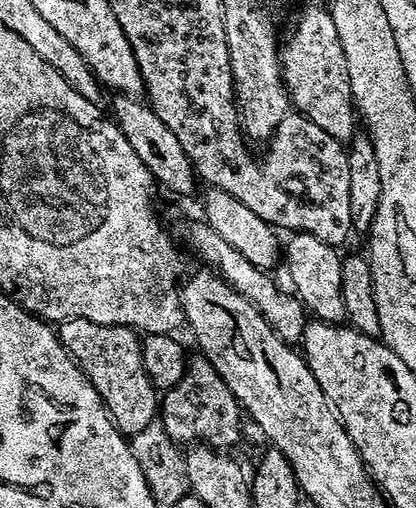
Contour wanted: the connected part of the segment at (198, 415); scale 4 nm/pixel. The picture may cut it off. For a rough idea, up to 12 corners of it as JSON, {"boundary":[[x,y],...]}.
{"boundary":[[203,355],[162,397],[177,443],[228,447],[240,402]]}

